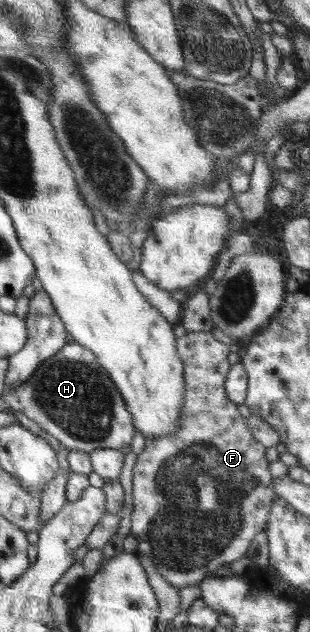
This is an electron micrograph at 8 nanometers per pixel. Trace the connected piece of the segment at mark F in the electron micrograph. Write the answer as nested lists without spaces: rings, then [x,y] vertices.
[[[187,332],[185,336],[176,339],[176,348],[179,354],[179,359],[184,365],[184,400],[182,410],[179,414],[178,425],[179,431],[173,437],[159,437],[152,439],[145,444],[141,453],[138,454],[133,467],[133,513],[131,514],[130,534],[135,537],[138,543],[137,554],[146,555],[149,561],[153,561],[155,569],[172,585],[181,589],[185,586],[199,584],[207,578],[207,575],[214,571],[226,568],[225,565],[232,561],[241,559],[250,548],[253,538],[264,531],[266,527],[267,516],[270,514],[271,504],[277,499],[276,491],[274,490],[272,475],[268,470],[270,464],[265,457],[264,445],[257,442],[251,436],[249,428],[247,428],[246,418],[239,414],[237,404],[229,401],[227,397],[224,383],[232,366],[227,360],[229,355],[229,346],[215,339],[212,332]]]

